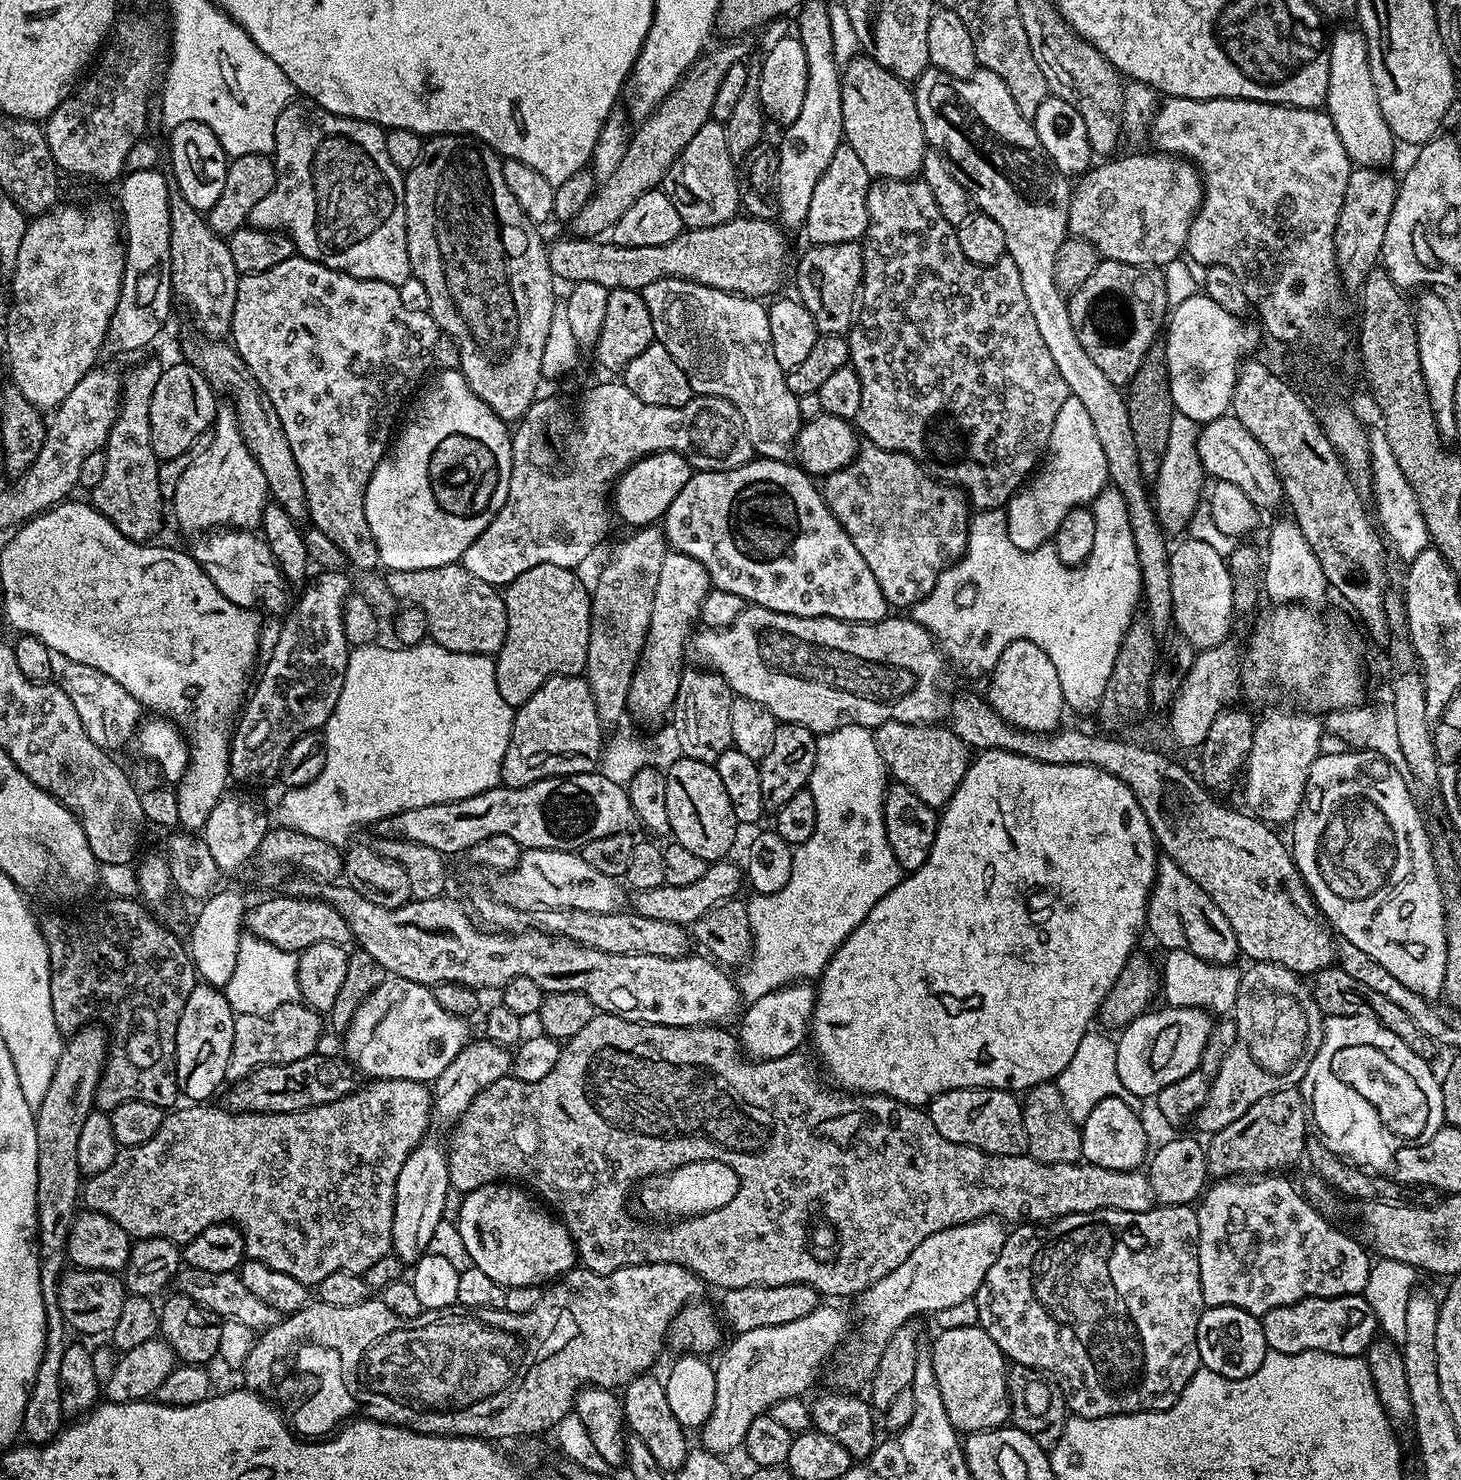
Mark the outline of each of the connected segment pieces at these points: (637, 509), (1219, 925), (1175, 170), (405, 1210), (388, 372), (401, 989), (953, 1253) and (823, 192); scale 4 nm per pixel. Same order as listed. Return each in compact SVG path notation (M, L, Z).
M653 452L651 456L644 456L636 464L631 464L615 481L610 496L615 515L617 512L626 523L632 524L628 526L657 523L666 514L670 502L678 498L678 490L686 486L693 471L692 465L680 452Z
M1167 858L1156 861L1156 881L1148 894L1146 928L1152 931L1162 949L1181 948L1214 964L1231 965L1240 952L1240 944L1230 922L1226 922L1226 914L1214 906L1210 894L1206 894L1206 890L1202 890L1182 866Z
M1167 154L1151 155L1124 156L1121 160L1112 158L1097 163L1075 185L1068 211L1069 233L1075 239L1093 244L1105 260L1141 266L1164 266L1160 264L1178 259L1185 251L1192 219L1204 197L1204 181L1200 179L1195 164L1183 158L1175 160Z
M425 1138L402 1162L394 1194L394 1218L392 1219L392 1252L406 1266L415 1266L433 1247L432 1239L440 1228L444 1207L448 1204L448 1192L452 1188L448 1173L448 1152L433 1138Z
M302 255L286 258L286 262L278 262L265 272L250 272L241 275L238 279L238 290L234 298L234 314L230 329L230 340L237 354L244 359L244 365L252 371L260 384L260 389L274 406L278 418L282 422L282 430L286 430L286 438L290 442L290 450L294 450L294 462L298 462L298 470L302 470L302 482L306 486L306 502L311 523L330 538L338 549L342 550L348 559L349 565L356 570L372 570L380 564L378 546L374 542L374 534L370 534L370 522L366 522L366 486L374 474L380 459L384 457L386 449L394 436L392 423L404 404L408 395L413 395L412 387L420 380L420 375L432 364L432 351L436 340L442 335L439 328L432 321L427 312L406 310L402 306L400 289L397 285L387 284L381 280L359 280L345 272L328 268L313 260L307 260Z
M388 976L382 982L382 986L375 988L362 1002L362 1006L358 1006L348 1031L343 1033L342 1052L365 1077L368 1075L368 1078L435 1082L442 1074L442 1070L446 1070L446 1066L450 1066L450 1062L454 1062L454 1058L458 1058L460 1051L469 1044L468 1023L465 1017L442 1010L429 985Z
M996 1218L973 1220L970 1224L955 1224L946 1230L938 1230L938 1234L930 1234L930 1238L926 1238L921 1244L914 1246L914 1250L906 1258L906 1262L902 1262L897 1268L890 1270L890 1274L886 1274L886 1278L878 1278L878 1282L874 1282L864 1292L861 1292L858 1297L860 1316L864 1319L864 1332L868 1337L864 1340L864 1349L861 1352L846 1357L833 1370L832 1380L836 1383L833 1385L840 1390L856 1390L859 1389L859 1384L867 1385L878 1366L878 1358L882 1354L886 1342L890 1342L892 1335L911 1321L908 1319L915 1312L935 1314L946 1310L947 1307L957 1306L960 1302L973 1299L977 1290L982 1286L986 1274L990 1274L990 1266L994 1266L994 1262L998 1262L998 1254L1002 1254L1005 1235L1005 1225Z
M841 142L834 158L830 158L830 166L818 178L818 186L814 186L814 198L810 198L810 210L804 220L803 231L808 232L813 245L818 244L855 244L863 241L864 231L868 228L868 185L870 177L866 166L858 159L858 154L846 142Z

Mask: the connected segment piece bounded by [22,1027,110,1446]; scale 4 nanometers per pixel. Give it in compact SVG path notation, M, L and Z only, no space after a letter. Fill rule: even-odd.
M84 1028L67 1037L54 1079L42 1098L42 1106L35 1109L38 1134L38 1243L40 1245L40 1281L46 1306L48 1329L42 1362L28 1389L26 1410L22 1414L22 1436L29 1445L43 1446L56 1439L66 1424L62 1410L62 1354L66 1347L64 1315L58 1306L58 1286L66 1271L68 1235L78 1215L78 1201L82 1196L82 1177L78 1166L78 1137L86 1118L94 1111L96 1091L104 1063L108 1061L110 1036L100 1028Z

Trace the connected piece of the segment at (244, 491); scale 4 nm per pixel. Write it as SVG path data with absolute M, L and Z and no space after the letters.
M231 406L216 409L216 418L210 429L210 450L198 454L182 478L170 502L170 512L191 534L207 534L213 530L252 530L264 517L264 507L270 502L266 478L254 462L254 454L244 441L236 410Z

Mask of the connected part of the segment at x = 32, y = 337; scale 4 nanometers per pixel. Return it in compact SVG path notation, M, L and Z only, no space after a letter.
M104 204L93 208L57 206L35 217L22 238L16 268L10 274L12 309L8 312L8 333L4 340L8 343L8 364L12 367L11 383L35 408L56 409L81 378L92 371L96 355L101 355L110 318L118 306L124 273L122 228L117 213L113 212Z

